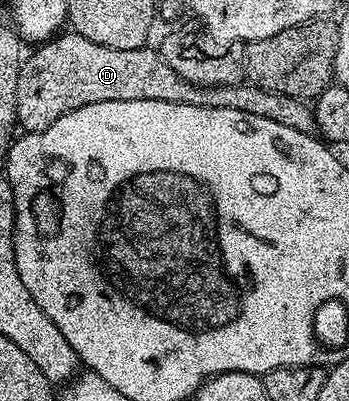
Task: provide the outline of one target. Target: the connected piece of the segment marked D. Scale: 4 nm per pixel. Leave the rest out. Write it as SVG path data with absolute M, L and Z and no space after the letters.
M73 32L59 33L41 43L27 53L20 68L20 80L16 80L16 112L19 127L23 131L35 134L56 124L60 116L76 108L84 108L84 104L100 104L108 100L168 100L172 104L196 104L200 108L236 108L236 112L248 112L248 116L264 116L264 120L276 120L276 124L296 128L296 132L305 134L314 134L318 129L314 119L314 107L309 101L292 96L280 96L276 92L268 92L259 86L242 82L231 86L201 86L180 76L180 72L176 72L176 68L172 68L172 64L164 60L157 49L150 49L146 46L131 50L104 48L104 44L92 44L92 40Z

